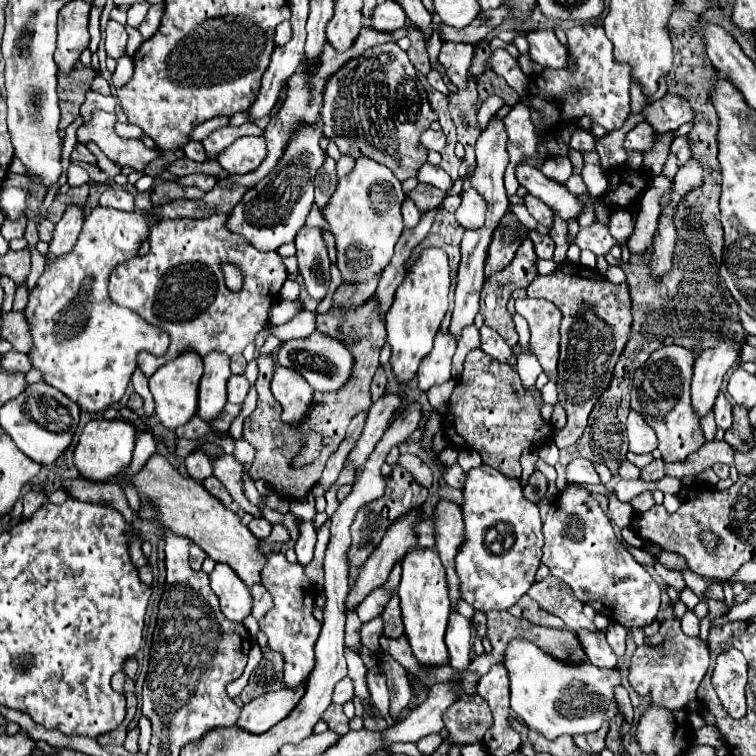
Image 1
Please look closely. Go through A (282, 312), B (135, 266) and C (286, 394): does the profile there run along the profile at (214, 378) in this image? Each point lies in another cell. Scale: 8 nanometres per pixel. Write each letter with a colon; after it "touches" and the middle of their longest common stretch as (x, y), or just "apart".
A: apart
B: touches (217, 350)
C: apart

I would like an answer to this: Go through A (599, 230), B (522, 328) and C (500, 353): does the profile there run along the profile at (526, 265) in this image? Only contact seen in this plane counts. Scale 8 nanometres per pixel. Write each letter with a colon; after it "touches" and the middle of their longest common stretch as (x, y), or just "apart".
A: apart
B: touches (515, 329)
C: touches (499, 334)

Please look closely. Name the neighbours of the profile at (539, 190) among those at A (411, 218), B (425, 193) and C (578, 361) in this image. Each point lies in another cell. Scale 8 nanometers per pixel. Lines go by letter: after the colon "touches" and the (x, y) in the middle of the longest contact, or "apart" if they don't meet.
A: apart
B: apart
C: touches (561, 217)

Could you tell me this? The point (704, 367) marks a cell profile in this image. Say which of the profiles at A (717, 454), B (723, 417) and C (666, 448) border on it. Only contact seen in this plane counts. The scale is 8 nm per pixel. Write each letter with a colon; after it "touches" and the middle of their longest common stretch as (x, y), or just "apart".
A: apart
B: touches (715, 400)
C: touches (690, 392)

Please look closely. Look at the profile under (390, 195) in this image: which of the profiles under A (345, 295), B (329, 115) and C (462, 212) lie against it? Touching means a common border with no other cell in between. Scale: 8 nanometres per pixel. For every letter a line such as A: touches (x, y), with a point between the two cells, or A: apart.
A: touches (361, 281)
B: touches (382, 165)
C: apart

